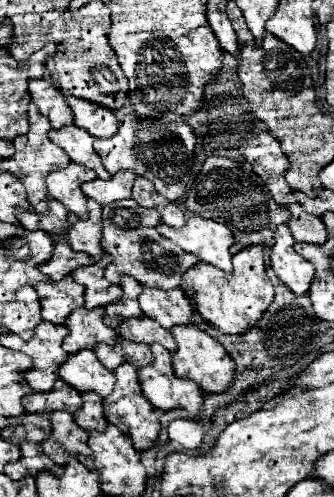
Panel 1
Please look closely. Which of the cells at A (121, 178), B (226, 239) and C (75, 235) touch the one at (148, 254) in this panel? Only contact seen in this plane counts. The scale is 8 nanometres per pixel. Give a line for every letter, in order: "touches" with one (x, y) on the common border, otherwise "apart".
A: touches (116, 200)
B: touches (176, 244)
C: touches (101, 230)

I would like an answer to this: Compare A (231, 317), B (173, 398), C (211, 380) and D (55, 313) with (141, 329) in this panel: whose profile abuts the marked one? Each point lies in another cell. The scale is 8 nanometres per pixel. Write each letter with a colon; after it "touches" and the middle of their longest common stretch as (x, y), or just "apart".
A: apart
B: touches (161, 344)
C: touches (173, 341)
D: apart

